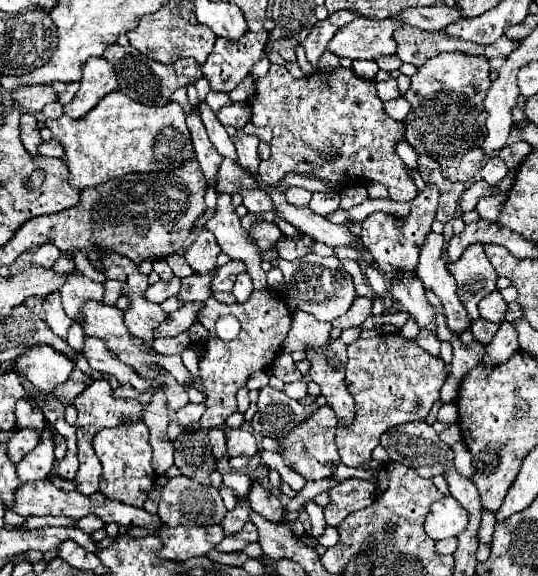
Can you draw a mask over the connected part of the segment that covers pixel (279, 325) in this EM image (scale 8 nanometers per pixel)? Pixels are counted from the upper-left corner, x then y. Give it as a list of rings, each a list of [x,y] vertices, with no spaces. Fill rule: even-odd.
[[[261,289],[253,291],[249,301],[245,303],[233,303],[225,305],[209,297],[199,311],[199,323],[209,331],[209,339],[205,341],[205,355],[199,359],[199,381],[205,391],[205,401],[203,405],[207,411],[203,413],[199,425],[201,429],[215,429],[225,423],[225,419],[237,411],[237,391],[245,387],[247,379],[261,369],[271,367],[271,363],[277,359],[283,347],[283,339],[287,337],[291,329],[291,311],[287,309],[285,301],[279,297],[279,293],[271,289]],[[233,315],[241,323],[241,331],[235,339],[223,341],[215,333],[215,323],[219,317]]]

